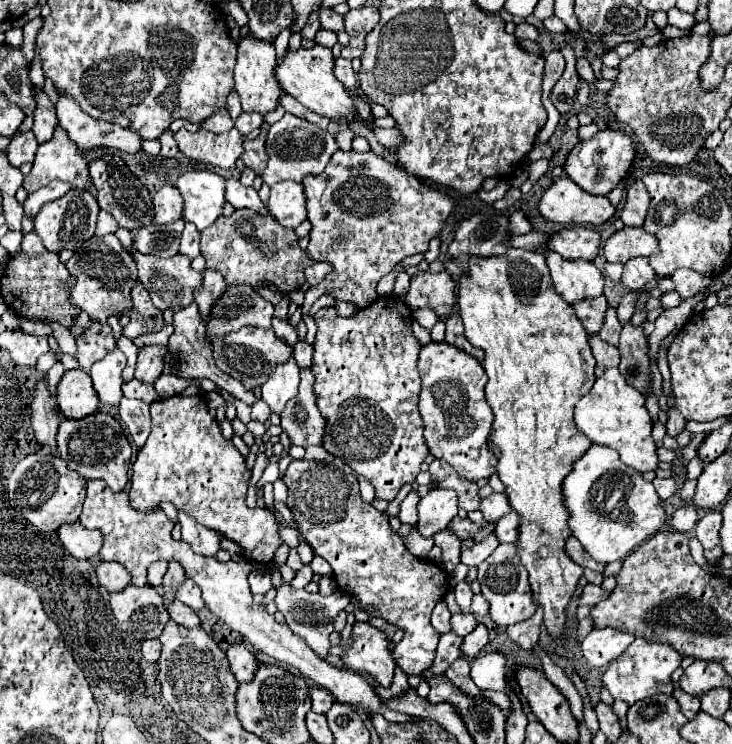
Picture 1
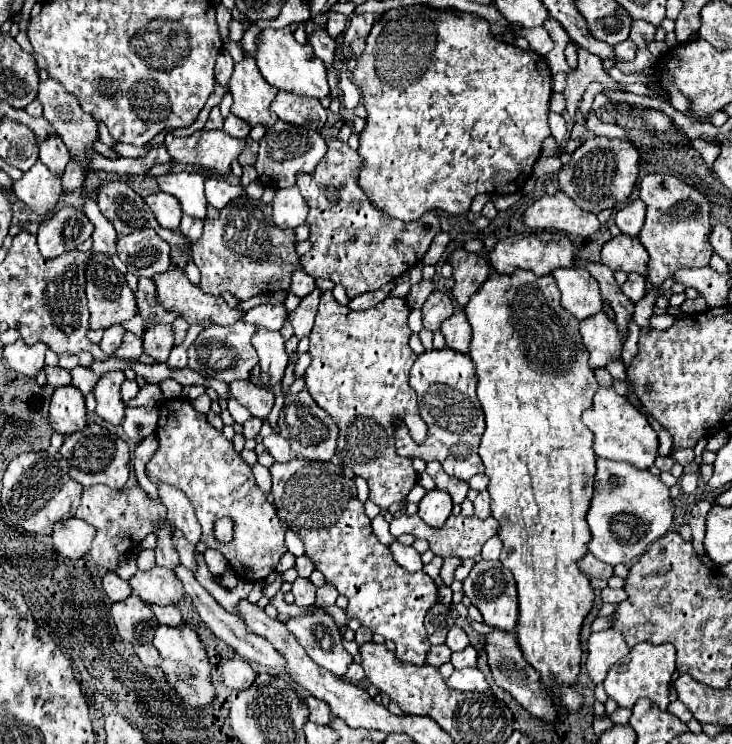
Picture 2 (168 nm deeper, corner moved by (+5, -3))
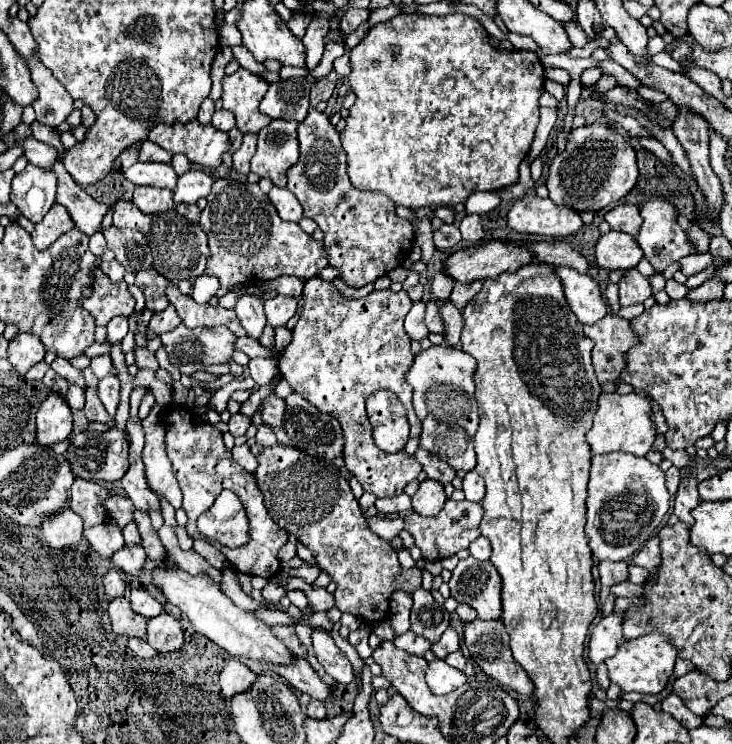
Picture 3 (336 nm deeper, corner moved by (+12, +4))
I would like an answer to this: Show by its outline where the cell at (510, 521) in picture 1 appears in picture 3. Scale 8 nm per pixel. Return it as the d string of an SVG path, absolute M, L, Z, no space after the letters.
M482 535L476 541L472 541L468 549L470 549L470 555L476 557L476 559L482 559L482 561L484 559L490 559L490 543Z

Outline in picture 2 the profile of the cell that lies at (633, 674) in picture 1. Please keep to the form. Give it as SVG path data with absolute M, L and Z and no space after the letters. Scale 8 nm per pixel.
M637 644L637 646L633 646L633 650L627 654L625 660L617 662L609 670L603 684L605 684L605 692L609 694L609 698L617 700L619 706L633 708L635 700L649 698L661 710L665 710L669 704L669 682L671 682L673 672L675 672L675 646L671 646L671 644L659 644L659 646Z

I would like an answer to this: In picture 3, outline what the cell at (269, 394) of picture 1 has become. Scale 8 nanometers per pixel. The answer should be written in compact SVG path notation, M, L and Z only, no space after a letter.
M244 295L244 297L238 299L234 311L236 311L242 327L246 329L246 335L252 337L252 339L260 339L262 329L264 329L264 325L266 325L262 301L258 301L256 297Z

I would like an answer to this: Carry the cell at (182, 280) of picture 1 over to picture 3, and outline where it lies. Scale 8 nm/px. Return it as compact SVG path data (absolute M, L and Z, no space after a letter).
M170 283L170 287L166 289L166 297L176 307L182 323L188 325L188 327L198 327L198 325L202 325L202 327L226 325L238 337L246 335L244 329L240 327L240 321L236 319L236 313L232 309L224 309L224 307L218 307L218 305L214 307L210 303L198 305L190 295L182 295L180 289L174 283Z

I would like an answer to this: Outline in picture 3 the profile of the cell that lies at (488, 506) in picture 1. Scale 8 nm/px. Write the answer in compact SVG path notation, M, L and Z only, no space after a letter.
M468 471L466 477L464 477L464 487L462 487L462 491L464 491L464 495L466 495L468 501L480 503L480 501L484 499L484 493L486 493L486 489L484 489L484 479L482 479L476 471Z

